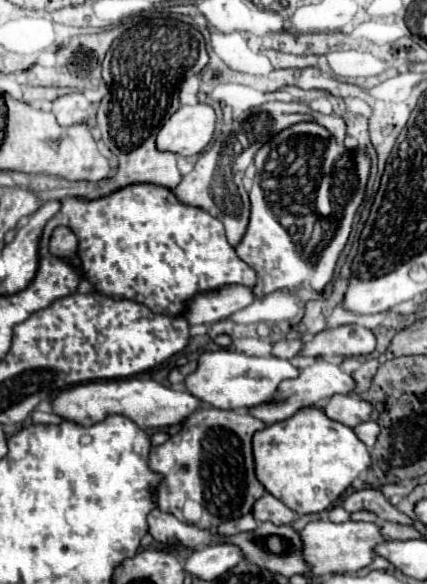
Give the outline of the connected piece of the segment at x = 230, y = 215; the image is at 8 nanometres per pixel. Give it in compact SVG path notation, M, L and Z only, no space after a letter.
M266 101L260 107L254 107L250 111L246 111L242 117L238 117L232 125L230 131L222 133L210 147L208 151L204 151L200 155L200 159L196 161L194 169L182 177L180 185L174 189L174 195L192 207L200 207L204 211L208 211L212 217L220 219L226 227L226 237L230 245L238 245L238 241L242 239L244 231L246 231L246 223L248 223L248 215L250 215L250 201L248 201L248 193L244 199L244 173L246 167L252 163L254 155L258 153L258 149L272 139L272 135L278 135L278 131L284 131L286 127L300 123L300 121L316 121L322 127L326 127L334 139L338 143L344 141L346 137L346 125L342 117L336 115L322 115L312 111L308 105L298 103L298 101Z

